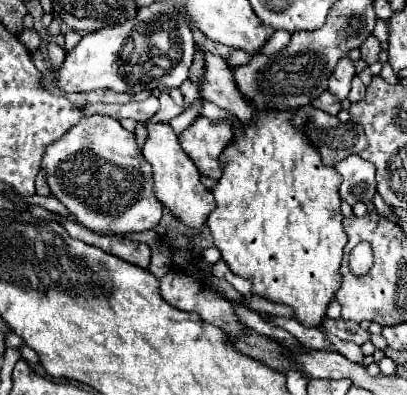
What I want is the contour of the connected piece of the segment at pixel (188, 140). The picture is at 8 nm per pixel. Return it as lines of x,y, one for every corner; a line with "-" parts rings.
197,117
181,135
181,147
191,157
191,161
197,165
201,175
219,179
221,167
219,167
219,153
225,149
225,145
231,141
233,131
231,125
225,119
211,121
207,117

